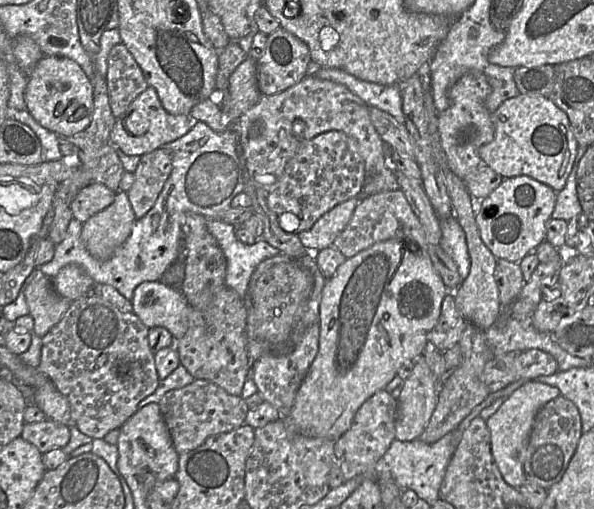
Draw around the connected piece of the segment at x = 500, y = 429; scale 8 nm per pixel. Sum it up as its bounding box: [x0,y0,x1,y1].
[486,380,561,490]

